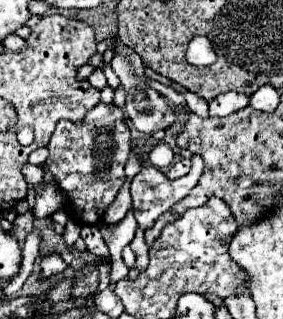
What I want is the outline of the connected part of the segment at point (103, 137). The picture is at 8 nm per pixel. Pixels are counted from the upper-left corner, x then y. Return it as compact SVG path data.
M97 104L83 118L81 126L69 120L61 120L51 136L47 150L49 158L45 162L45 170L55 176L57 186L65 194L71 218L77 224L99 224L125 182L123 166L131 152L131 132L123 112L115 106L109 108Z

